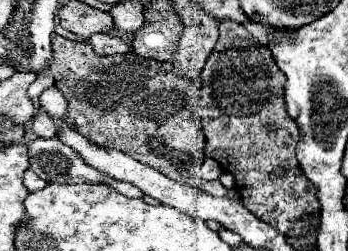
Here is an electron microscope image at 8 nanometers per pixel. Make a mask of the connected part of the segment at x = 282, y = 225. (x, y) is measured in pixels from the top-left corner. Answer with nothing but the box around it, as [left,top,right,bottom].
[197,20,319,234]

